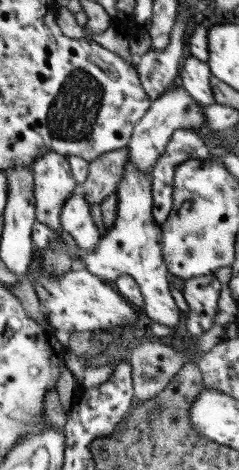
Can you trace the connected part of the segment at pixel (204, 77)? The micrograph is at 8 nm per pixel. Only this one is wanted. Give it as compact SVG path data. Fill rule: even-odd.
M187 53L181 64L177 80L179 84L201 105L212 105L216 98L210 85L211 69Z

